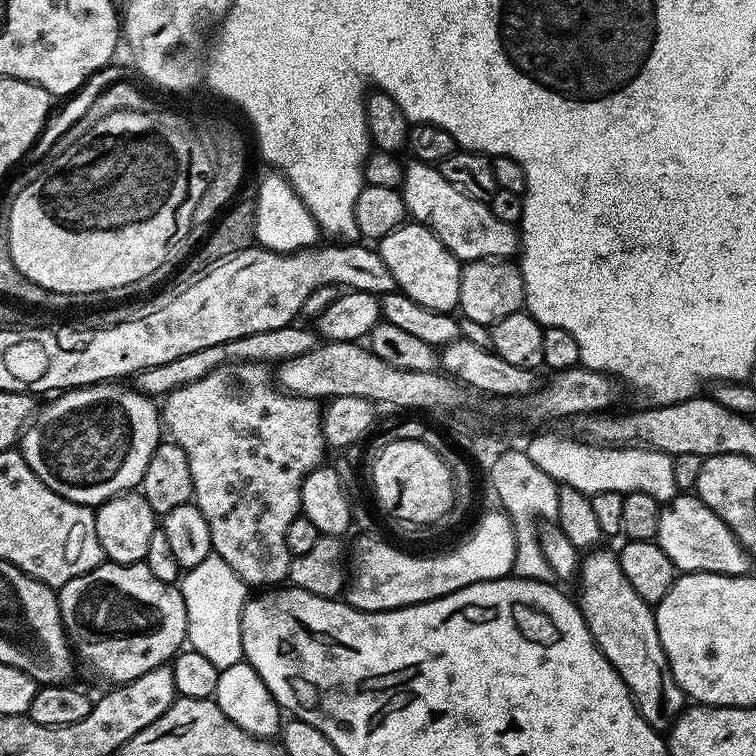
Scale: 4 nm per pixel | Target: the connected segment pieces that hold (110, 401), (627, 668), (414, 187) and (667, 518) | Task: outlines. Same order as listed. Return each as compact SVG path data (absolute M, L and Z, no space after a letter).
M120 382L87 384L85 388L70 388L53 395L48 405L35 413L18 441L18 450L25 462L62 498L75 504L99 506L121 492L139 489L150 462L150 454L162 443L162 412L157 401L143 396L135 387L123 388Z
M604 546L589 551L581 559L579 584L578 607L598 650L602 650L610 666L618 670L622 682L626 682L632 699L636 701L636 709L650 727L657 730L671 728L686 707L686 697L668 668L668 659L658 638L655 611L638 598L626 574L622 574L619 555L615 551L607 552Z
M408 162L403 167L402 195L408 216L433 232L457 260L508 260L519 253L520 234L517 225L501 222L488 203L470 198L470 194L462 194L458 186L450 186L450 182L442 178L439 167L419 162Z
M677 494L667 501L658 514L658 534L655 542L666 550L666 558L674 562L677 573L717 572L723 576L746 576L753 571L753 557L749 556L734 538L730 526L706 506L695 494Z

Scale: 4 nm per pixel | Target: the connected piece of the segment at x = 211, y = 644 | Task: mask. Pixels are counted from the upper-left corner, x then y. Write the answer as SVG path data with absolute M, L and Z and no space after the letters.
M215 554L202 558L198 566L187 569L179 581L178 587L186 602L186 622L191 651L203 654L216 668L229 668L244 660L242 646L242 610L250 599L249 585L238 577L229 575L228 584L224 584L226 569L222 558Z

